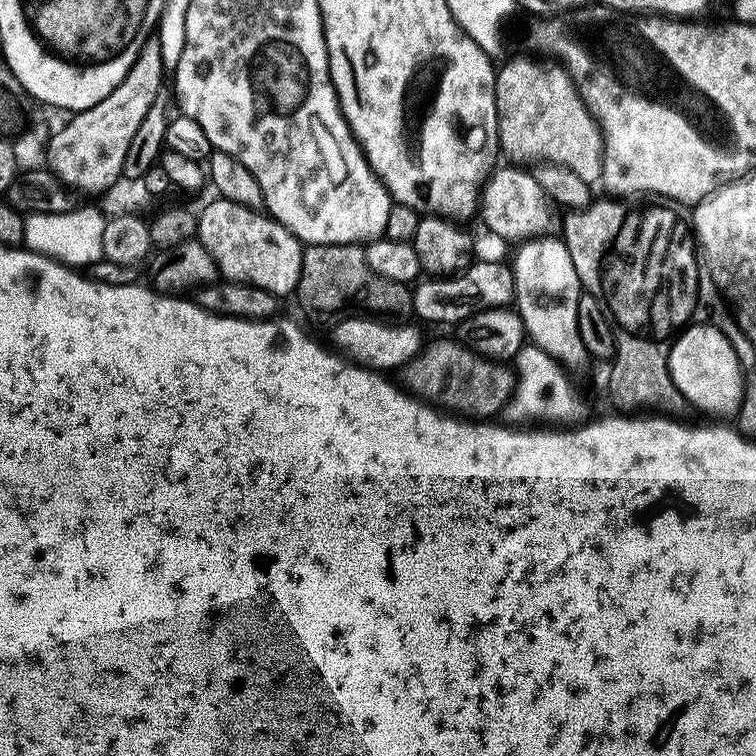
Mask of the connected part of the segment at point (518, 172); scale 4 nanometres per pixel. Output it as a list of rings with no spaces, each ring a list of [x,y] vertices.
[[[507,166],[495,171],[482,190],[482,216],[484,224],[496,236],[515,242],[529,242],[544,238],[555,222],[556,216],[552,199],[542,190],[531,171],[520,166]]]

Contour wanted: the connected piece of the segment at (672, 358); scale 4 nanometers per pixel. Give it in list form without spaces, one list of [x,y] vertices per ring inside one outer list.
[[[715,323],[695,324],[685,328],[672,344],[668,355],[670,374],[674,378],[678,390],[682,390],[682,394],[688,399],[689,405],[693,409],[701,408],[702,411],[709,412],[712,416],[735,417],[739,413],[740,403],[744,397],[744,372],[738,349],[722,335]]]

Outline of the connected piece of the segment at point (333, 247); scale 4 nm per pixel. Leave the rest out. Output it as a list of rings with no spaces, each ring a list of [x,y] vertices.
[[[309,244],[302,254],[302,270],[296,283],[294,300],[312,320],[331,325],[337,320],[366,316],[385,322],[408,322],[413,319],[412,288],[402,282],[390,282],[374,274],[366,263],[359,244]]]

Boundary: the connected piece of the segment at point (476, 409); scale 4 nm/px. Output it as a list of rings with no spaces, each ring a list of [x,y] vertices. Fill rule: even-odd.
[[[436,340],[432,345],[421,347],[412,360],[404,364],[403,387],[415,399],[435,406],[448,414],[460,418],[475,418],[484,422],[496,411],[507,405],[516,384],[513,369],[507,363],[487,360],[478,356],[470,348],[452,340]]]

